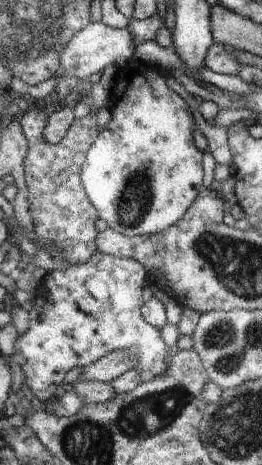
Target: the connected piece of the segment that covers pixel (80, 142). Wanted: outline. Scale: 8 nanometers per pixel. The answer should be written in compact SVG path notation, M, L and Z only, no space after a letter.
M31 107L19 119L24 136L28 141L28 150L24 159L24 178L28 187L28 200L30 203L29 211L34 223L35 237L39 237L41 241L53 243L61 255L69 261L69 264L84 264L97 251L97 229L95 221L99 219L99 214L93 204L89 201L85 193L80 171L86 160L86 153L91 150L92 145L99 137L102 128L97 122L97 110L92 108L90 113L79 119L74 118L71 127L67 130L65 137L57 144L50 144L42 138L42 131L45 129L49 112L46 110L38 110Z

